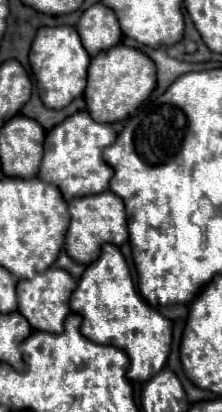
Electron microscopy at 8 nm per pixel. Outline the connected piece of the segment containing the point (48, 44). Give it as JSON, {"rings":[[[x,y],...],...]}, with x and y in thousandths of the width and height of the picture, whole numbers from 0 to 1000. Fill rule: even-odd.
{"rings":[[[198,63],[162,78],[135,121],[135,160],[171,199],[180,238],[207,262],[270,267],[378,223],[396,155],[405,155],[405,136],[378,121],[351,73],[333,63]]]}

